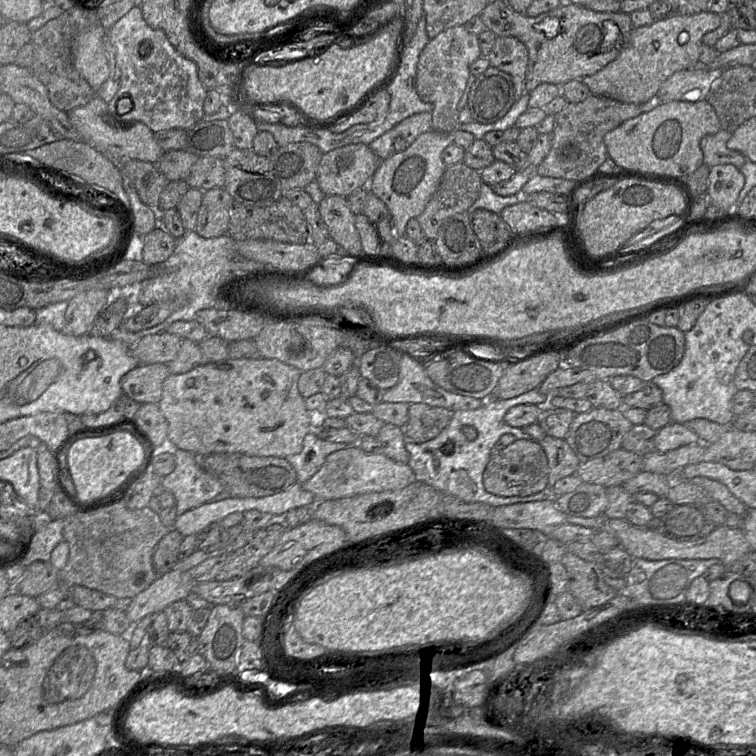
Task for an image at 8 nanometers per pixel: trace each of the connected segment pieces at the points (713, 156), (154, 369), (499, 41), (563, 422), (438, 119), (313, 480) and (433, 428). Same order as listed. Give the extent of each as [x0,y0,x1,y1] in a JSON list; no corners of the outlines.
[[700,129,747,168],[121,363,170,403],[487,36,528,103],[523,408,575,442],[415,25,481,133],[302,444,416,502],[404,403,453,443]]

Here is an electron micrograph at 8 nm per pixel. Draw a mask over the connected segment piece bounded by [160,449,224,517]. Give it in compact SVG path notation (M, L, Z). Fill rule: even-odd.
M173 449L173 453L175 469L160 479L160 488L174 495L178 517L212 501L224 491L224 486L200 466L195 454L181 449Z

